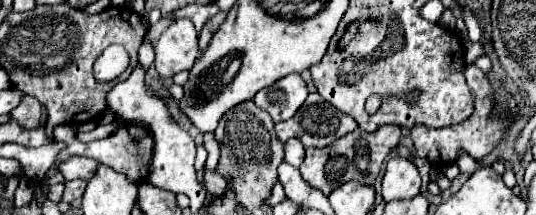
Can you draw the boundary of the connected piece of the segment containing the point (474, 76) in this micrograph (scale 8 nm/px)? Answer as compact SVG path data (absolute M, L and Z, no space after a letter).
M467 65L465 67L465 79L467 79L467 85L473 93L473 99L475 99L475 109L473 113L457 123L457 125L449 125L449 127L443 127L443 129L427 129L423 125L417 125L413 127L411 131L411 139L415 143L415 149L417 149L417 157L423 157L427 159L431 165L435 167L443 167L451 161L455 161L457 157L457 149L465 149L471 157L475 159L481 159L485 157L487 153L493 151L493 147L497 147L497 143L503 139L503 135L507 133L507 121L503 119L495 119L491 117L493 115L493 89L489 85L489 79L485 77L485 73L475 67L475 65Z

